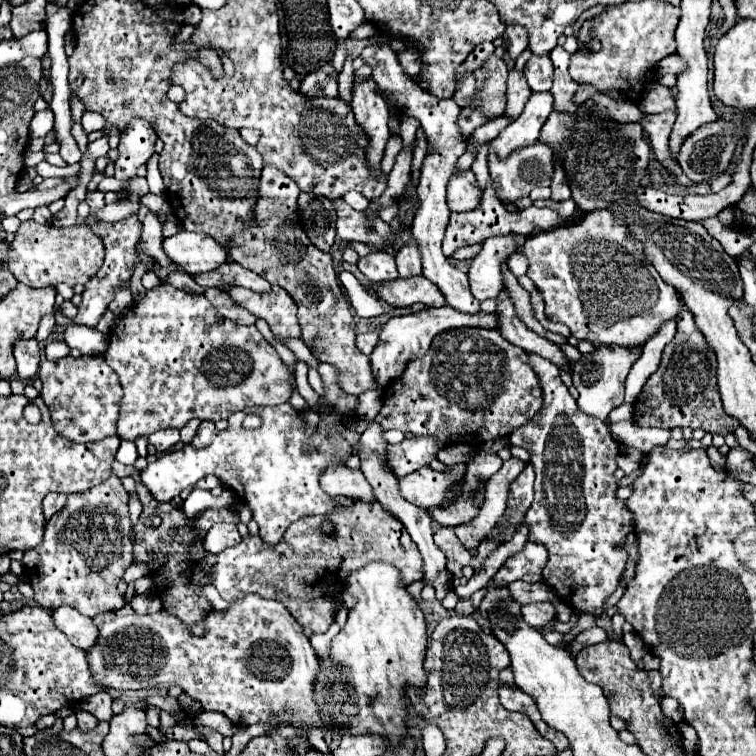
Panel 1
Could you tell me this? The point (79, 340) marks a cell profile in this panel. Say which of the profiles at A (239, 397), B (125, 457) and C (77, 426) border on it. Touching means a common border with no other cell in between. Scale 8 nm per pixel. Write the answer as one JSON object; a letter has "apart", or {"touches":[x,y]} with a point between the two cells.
{"A":{"touches":[107,345]},"B":"apart","C":{"touches":[91,355]}}

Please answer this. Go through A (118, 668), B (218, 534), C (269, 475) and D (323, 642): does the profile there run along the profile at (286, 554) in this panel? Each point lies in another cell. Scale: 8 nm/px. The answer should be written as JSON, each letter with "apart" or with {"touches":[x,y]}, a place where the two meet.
{"A":{"touches":[271,598]},"B":{"touches":[229,547]},"C":{"touches":[292,524]},"D":{"touches":[323,631]}}

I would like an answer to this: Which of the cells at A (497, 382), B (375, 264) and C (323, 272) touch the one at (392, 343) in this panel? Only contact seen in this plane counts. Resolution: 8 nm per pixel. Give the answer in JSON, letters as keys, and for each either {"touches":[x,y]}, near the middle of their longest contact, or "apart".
{"A":{"touches":[432,342]},"B":"apart","C":{"touches":[374,374]}}

